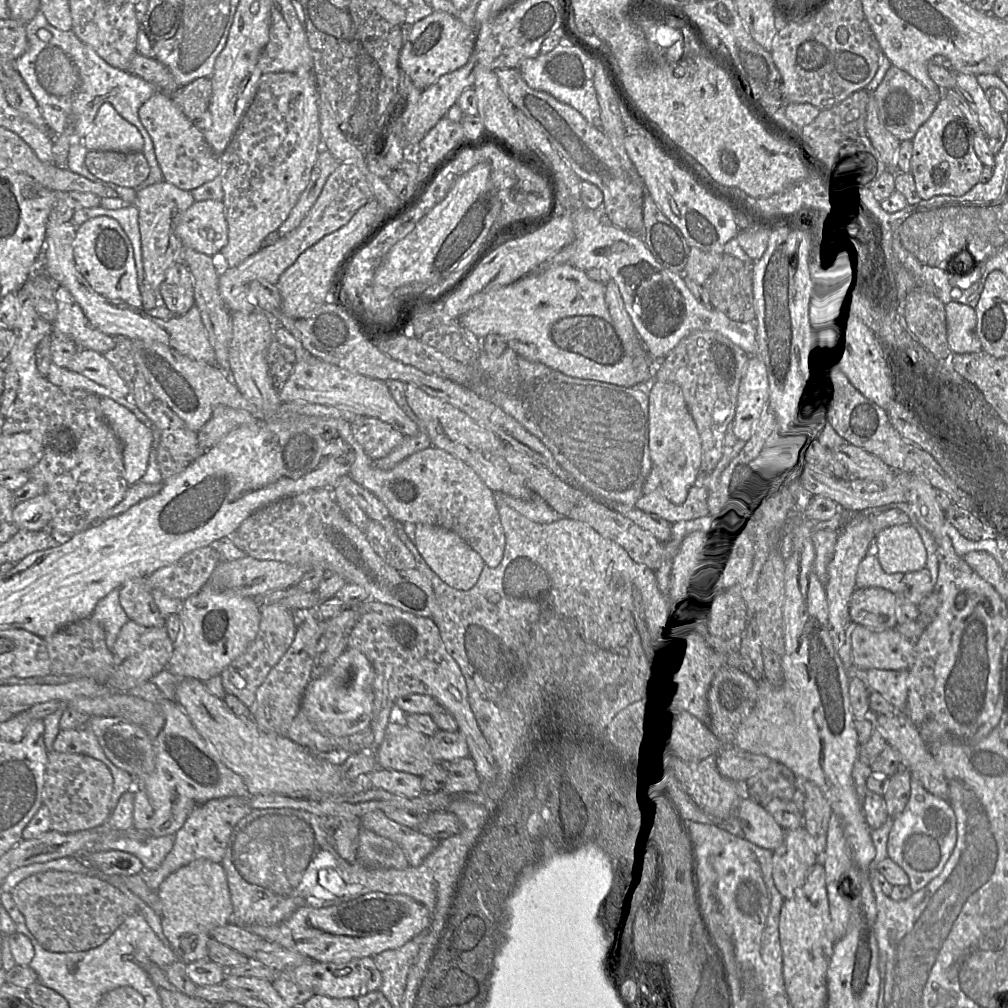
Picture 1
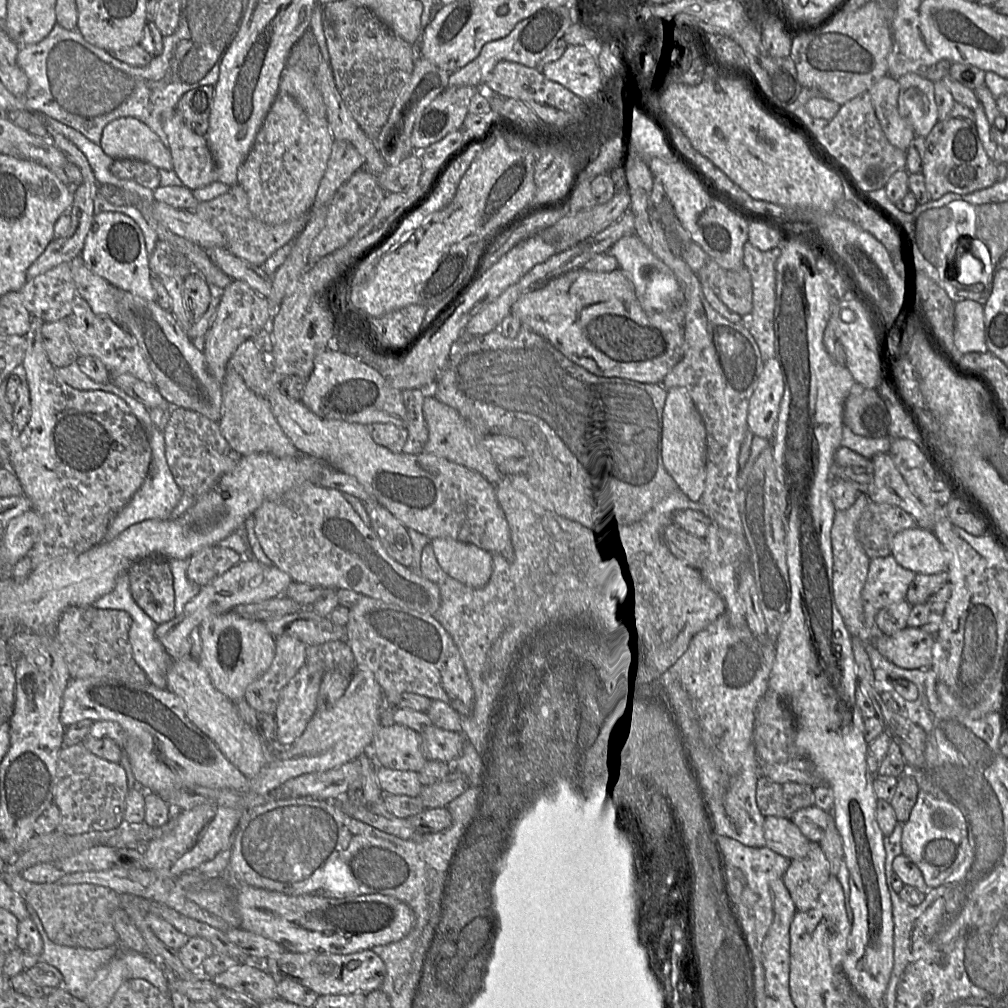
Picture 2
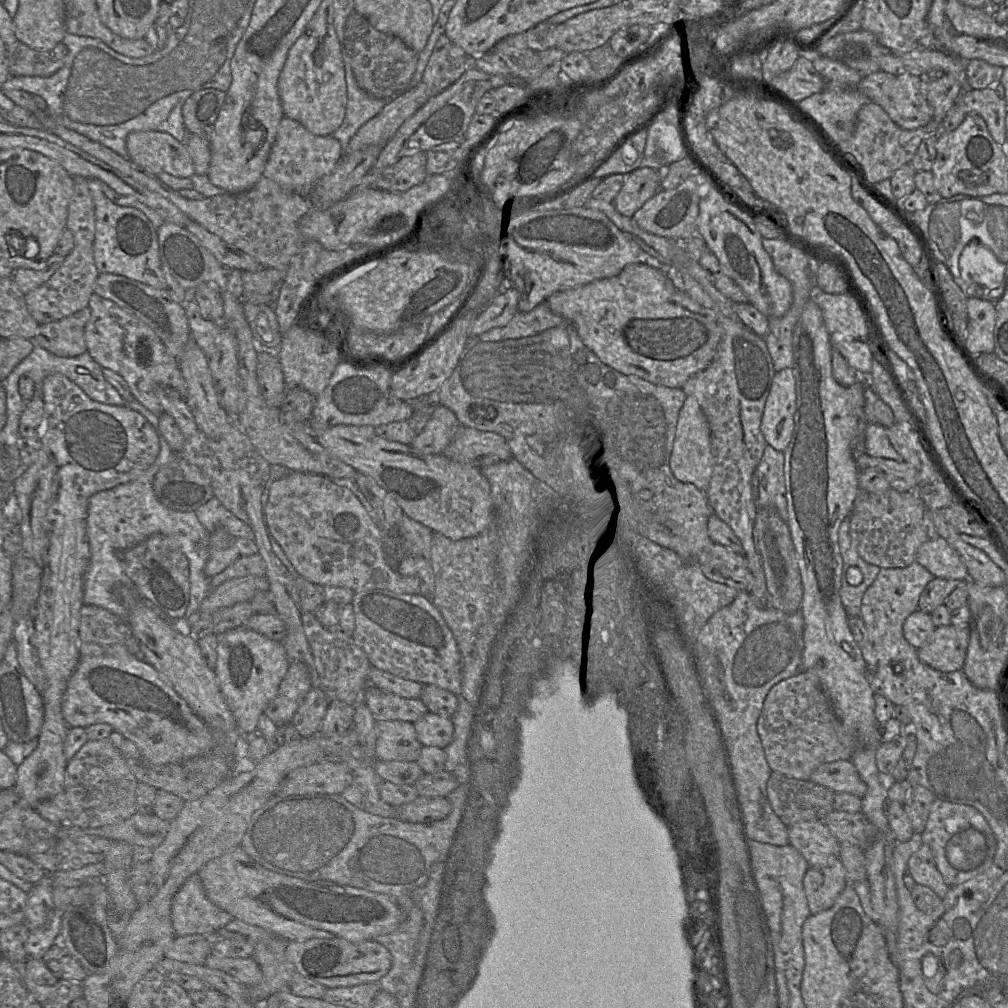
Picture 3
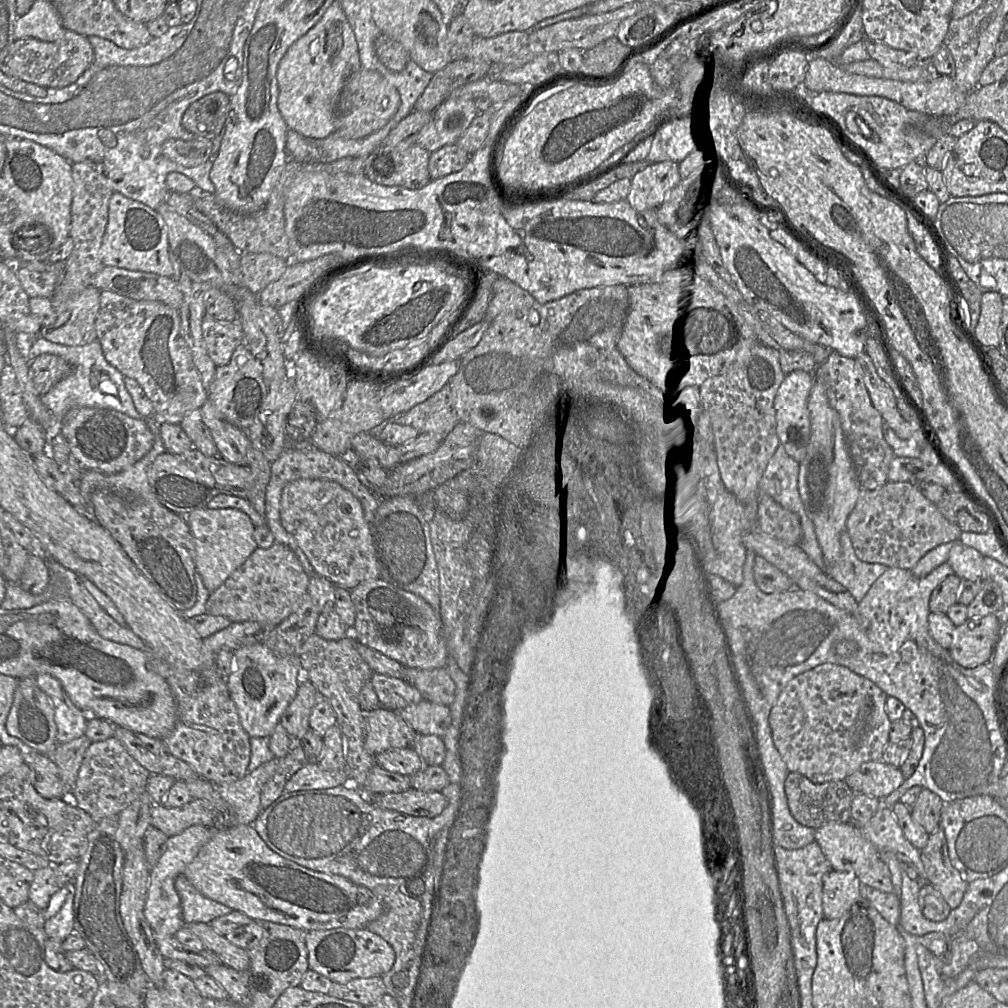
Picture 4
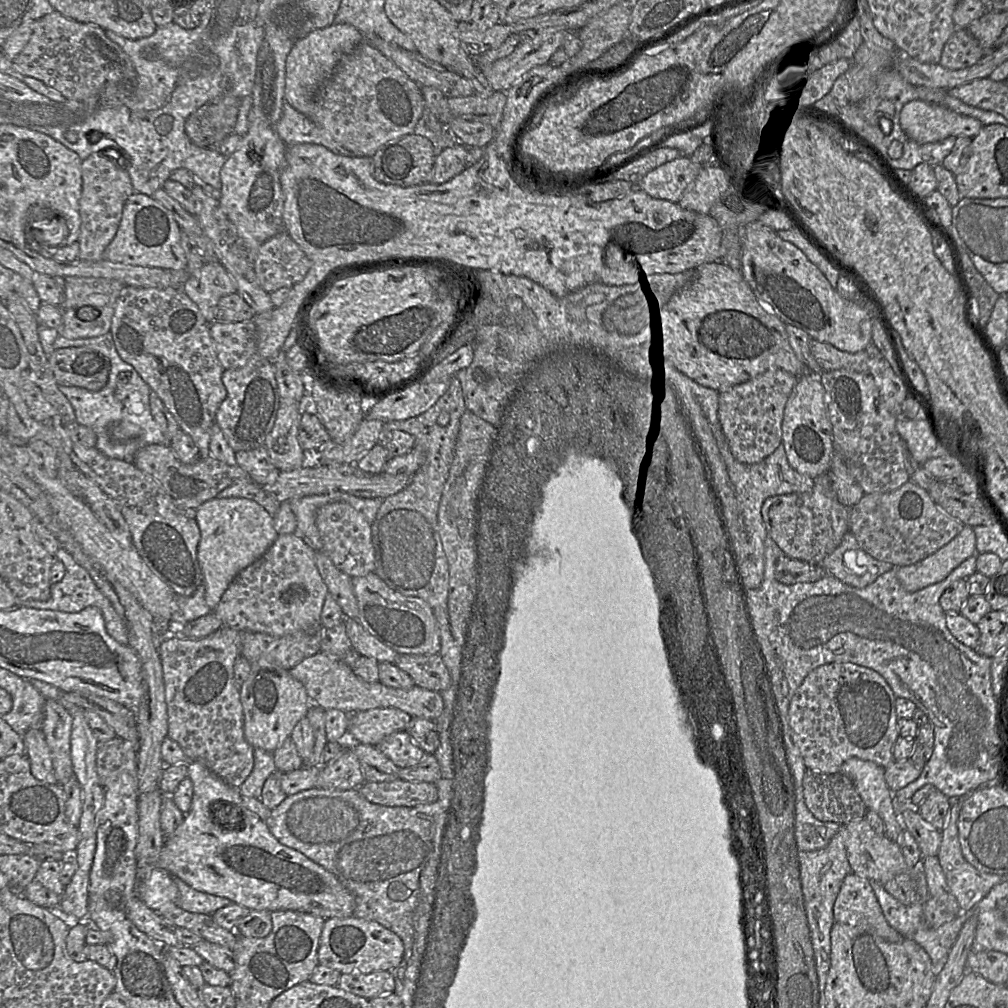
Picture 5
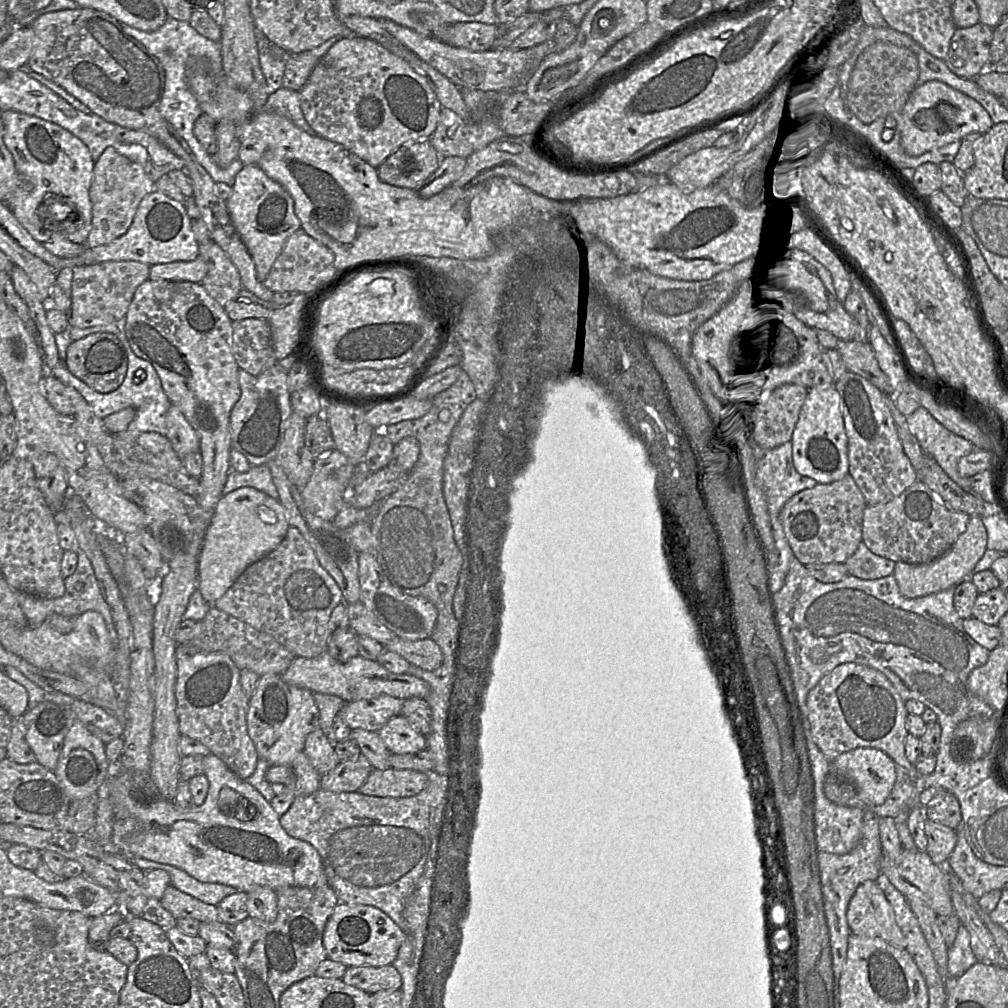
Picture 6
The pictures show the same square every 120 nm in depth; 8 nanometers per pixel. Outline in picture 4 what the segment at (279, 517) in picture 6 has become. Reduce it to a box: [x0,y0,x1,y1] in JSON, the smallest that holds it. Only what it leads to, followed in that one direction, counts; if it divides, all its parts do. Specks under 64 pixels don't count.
[186,508,258,593]

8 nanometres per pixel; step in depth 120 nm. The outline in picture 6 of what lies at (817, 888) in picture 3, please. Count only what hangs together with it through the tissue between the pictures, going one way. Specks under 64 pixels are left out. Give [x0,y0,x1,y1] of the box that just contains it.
[846,880,906,948]

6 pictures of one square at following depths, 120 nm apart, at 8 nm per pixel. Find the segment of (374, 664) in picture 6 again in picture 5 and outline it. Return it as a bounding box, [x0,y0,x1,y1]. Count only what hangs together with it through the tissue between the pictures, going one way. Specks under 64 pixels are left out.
[289,651,444,721]

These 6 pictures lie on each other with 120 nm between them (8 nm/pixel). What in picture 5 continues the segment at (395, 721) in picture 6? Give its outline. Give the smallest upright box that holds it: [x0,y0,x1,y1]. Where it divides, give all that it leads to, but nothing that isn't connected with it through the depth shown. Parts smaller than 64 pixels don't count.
[378,730,429,768]

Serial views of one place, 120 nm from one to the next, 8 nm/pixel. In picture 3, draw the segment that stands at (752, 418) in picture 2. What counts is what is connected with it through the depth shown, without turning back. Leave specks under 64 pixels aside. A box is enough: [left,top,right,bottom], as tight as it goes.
[760,368,795,453]

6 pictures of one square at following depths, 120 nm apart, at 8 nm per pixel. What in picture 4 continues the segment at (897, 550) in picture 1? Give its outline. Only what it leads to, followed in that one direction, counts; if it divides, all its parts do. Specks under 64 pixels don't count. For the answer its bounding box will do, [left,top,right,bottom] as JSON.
[946,543,984,581]

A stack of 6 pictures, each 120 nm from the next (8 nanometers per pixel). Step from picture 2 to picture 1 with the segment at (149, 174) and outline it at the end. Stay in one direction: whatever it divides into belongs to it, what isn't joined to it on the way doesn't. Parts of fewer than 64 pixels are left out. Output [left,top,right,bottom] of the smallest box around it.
[85,151,150,188]

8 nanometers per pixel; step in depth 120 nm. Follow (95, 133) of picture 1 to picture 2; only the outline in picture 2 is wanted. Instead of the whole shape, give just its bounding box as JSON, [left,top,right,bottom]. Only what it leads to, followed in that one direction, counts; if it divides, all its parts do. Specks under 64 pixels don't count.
[99,117,173,171]

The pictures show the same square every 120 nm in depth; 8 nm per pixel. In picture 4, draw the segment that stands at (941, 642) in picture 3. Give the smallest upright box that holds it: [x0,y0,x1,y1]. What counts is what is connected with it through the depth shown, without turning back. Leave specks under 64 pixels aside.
[948,614,1002,668]

